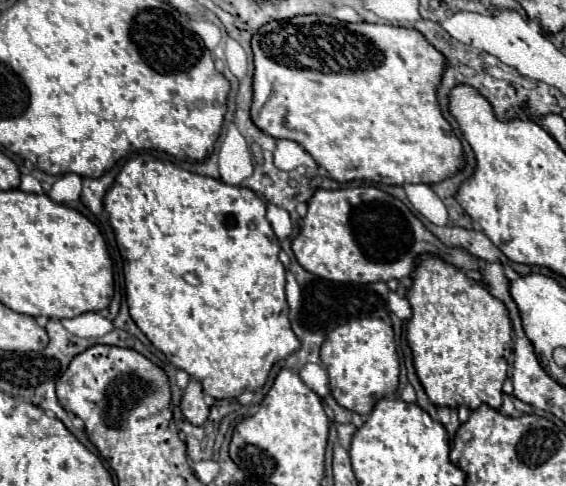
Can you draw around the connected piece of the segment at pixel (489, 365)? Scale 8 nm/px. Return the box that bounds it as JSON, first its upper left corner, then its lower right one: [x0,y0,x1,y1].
[407,254,513,410]

